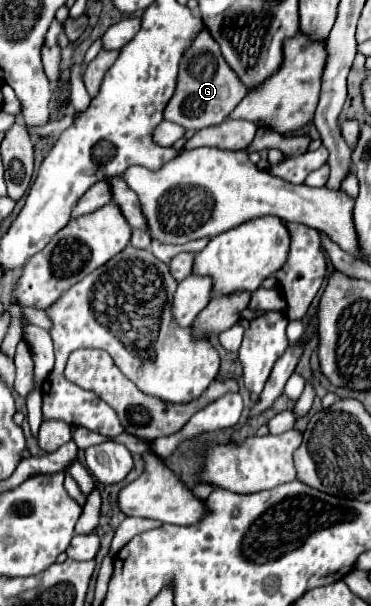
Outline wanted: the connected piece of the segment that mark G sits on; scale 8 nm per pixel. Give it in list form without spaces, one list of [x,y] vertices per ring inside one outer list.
[[[203,31],[185,53],[179,65],[179,81],[177,91],[169,105],[165,107],[165,119],[183,125],[185,129],[205,129],[211,125],[223,123],[231,111],[239,105],[239,101],[247,95],[241,81],[231,73],[231,67],[223,61],[219,45],[215,45],[213,37]]]

